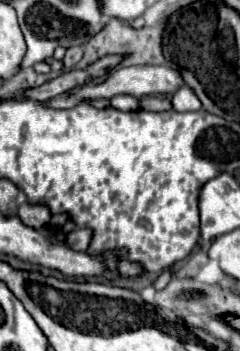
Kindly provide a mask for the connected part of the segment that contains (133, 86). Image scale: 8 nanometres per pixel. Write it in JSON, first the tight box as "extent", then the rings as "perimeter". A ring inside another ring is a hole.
{"extent":[44,66,182,110],"perimeter":[[[128,66],[128,68],[114,68],[112,72],[108,72],[108,78],[100,84],[92,84],[86,82],[80,88],[72,88],[66,94],[60,94],[48,102],[44,102],[48,108],[58,108],[58,110],[66,110],[66,108],[74,108],[80,102],[90,102],[90,100],[100,100],[100,98],[114,98],[118,94],[130,94],[136,98],[148,96],[148,94],[174,94],[176,88],[182,84],[182,78],[176,70],[168,68],[168,66]]]}

